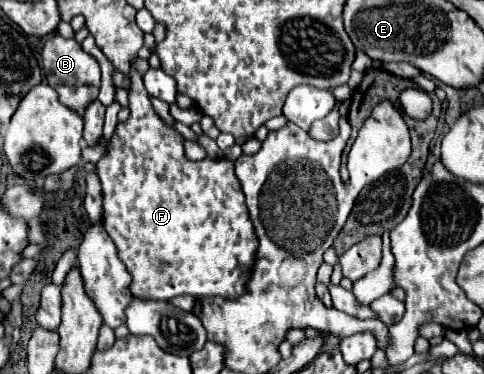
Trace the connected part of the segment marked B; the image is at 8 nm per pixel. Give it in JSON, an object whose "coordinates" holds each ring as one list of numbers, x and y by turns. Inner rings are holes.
{"coordinates":[[60,34,50,36,46,40,46,44,44,44,44,50,42,50,42,68,44,68,46,82,50,86,54,86,54,90,60,96,60,100,66,106,70,106,72,110,78,110,82,114,84,108,88,106,88,102,98,98,98,88,100,88,98,62,94,60,94,56,86,54,82,50,82,46,74,38,66,40]]}

